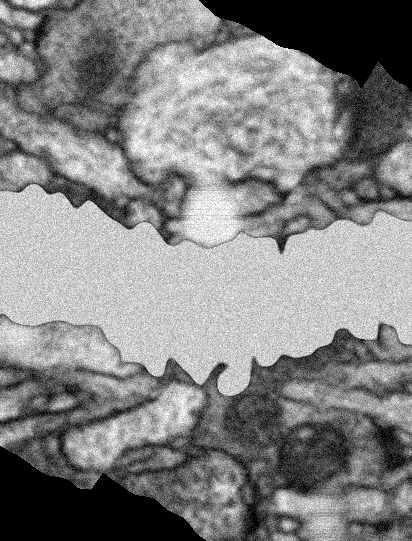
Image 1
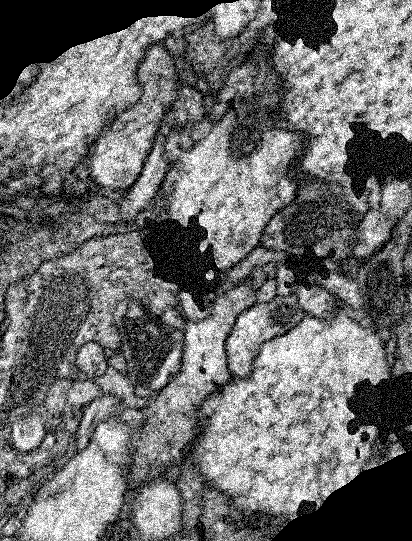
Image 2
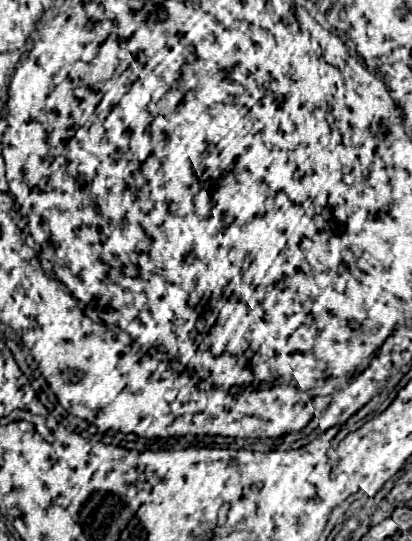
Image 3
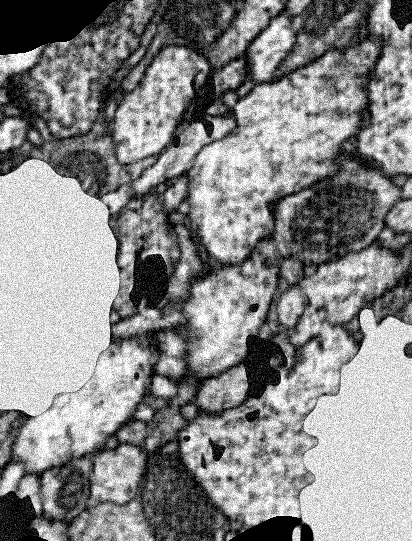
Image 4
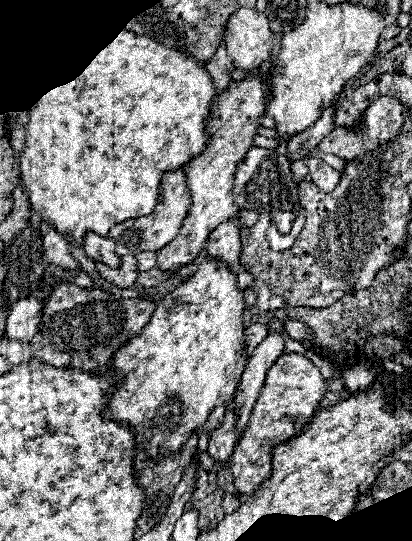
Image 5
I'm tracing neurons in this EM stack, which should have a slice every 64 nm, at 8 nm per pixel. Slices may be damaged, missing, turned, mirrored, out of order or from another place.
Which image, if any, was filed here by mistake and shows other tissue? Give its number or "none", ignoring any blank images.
3

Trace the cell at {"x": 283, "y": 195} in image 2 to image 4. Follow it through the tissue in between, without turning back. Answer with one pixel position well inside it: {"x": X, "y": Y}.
{"x": 277, "y": 141}

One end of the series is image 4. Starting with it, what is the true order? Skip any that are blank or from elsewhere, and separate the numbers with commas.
4, 1, 5, 2

